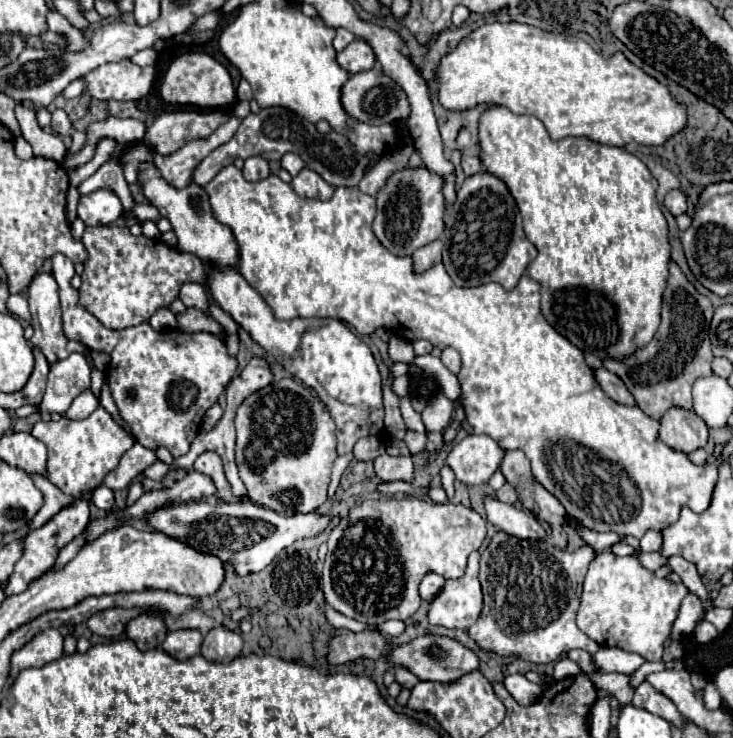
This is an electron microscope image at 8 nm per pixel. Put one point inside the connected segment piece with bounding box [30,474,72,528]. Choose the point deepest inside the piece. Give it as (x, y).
(54, 499)

